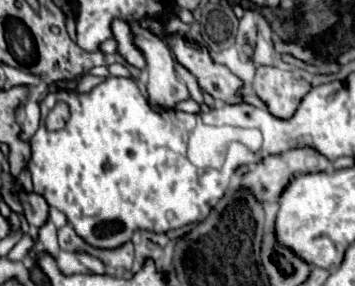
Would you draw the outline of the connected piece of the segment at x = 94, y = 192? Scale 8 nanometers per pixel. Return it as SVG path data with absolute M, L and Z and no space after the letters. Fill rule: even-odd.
M108 76L88 94L78 94L74 90L52 92L40 102L40 110L42 122L30 138L32 158L28 164L34 192L44 196L50 206L64 212L76 234L92 246L116 248L128 242L136 228L168 232L192 222L202 222L228 188L228 182L220 182L220 170L196 168L188 160L186 114L180 110L152 108L132 78ZM56 102L66 102L70 106L70 120L62 130L50 132L46 128L46 114Z

